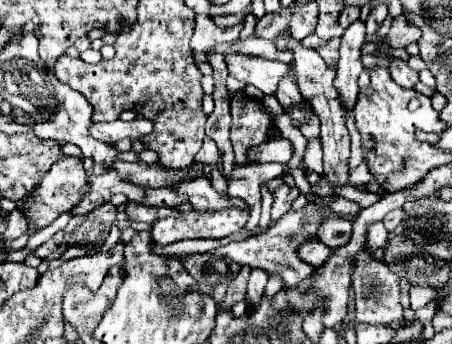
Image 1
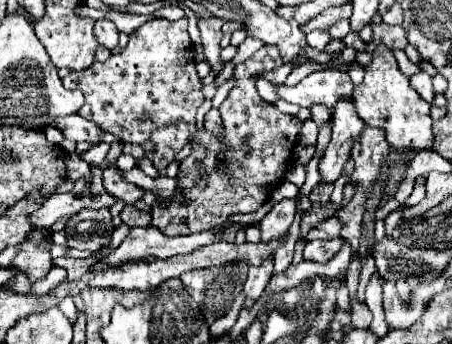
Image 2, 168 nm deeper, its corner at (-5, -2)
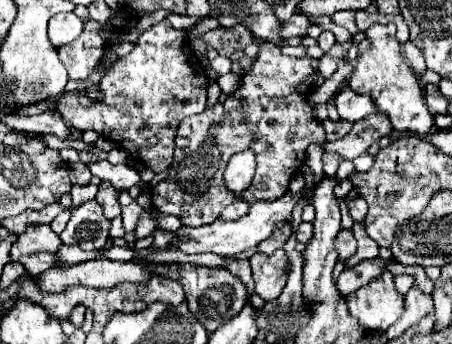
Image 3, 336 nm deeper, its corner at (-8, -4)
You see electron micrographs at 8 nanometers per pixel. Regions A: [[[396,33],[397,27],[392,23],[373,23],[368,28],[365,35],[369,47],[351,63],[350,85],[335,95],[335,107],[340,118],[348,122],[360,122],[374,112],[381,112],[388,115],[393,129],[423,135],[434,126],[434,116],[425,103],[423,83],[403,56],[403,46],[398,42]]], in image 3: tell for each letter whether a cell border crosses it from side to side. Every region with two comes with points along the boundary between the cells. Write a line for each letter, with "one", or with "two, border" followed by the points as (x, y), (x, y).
A: two, border (348, 86), (356, 92), (366, 93), (377, 111)

